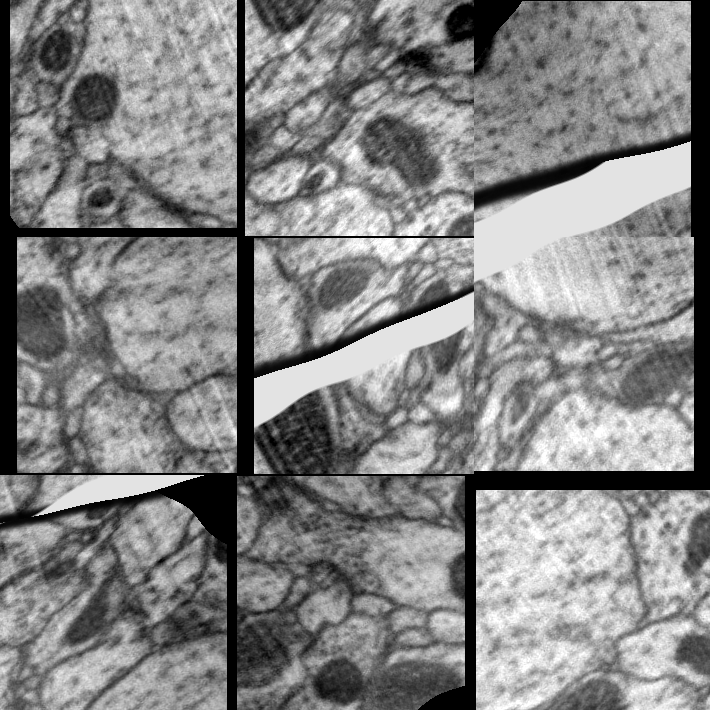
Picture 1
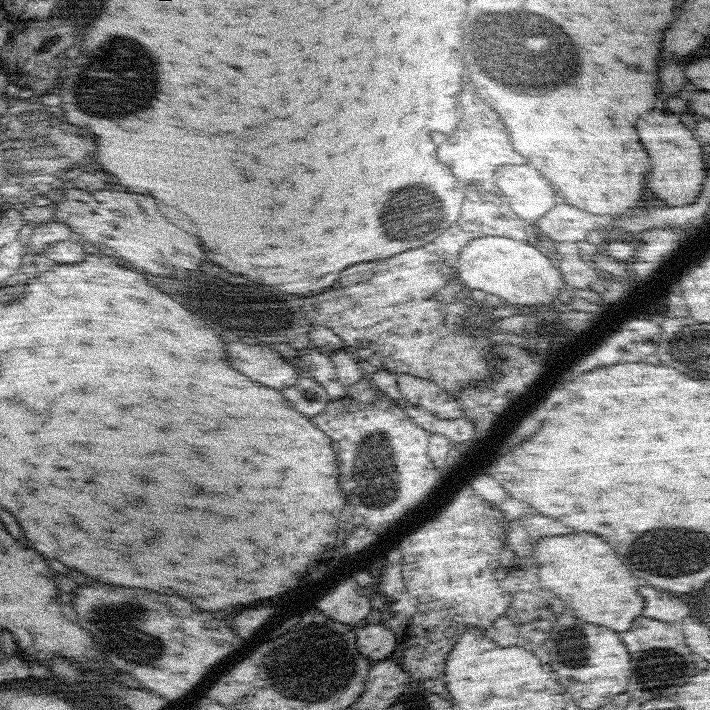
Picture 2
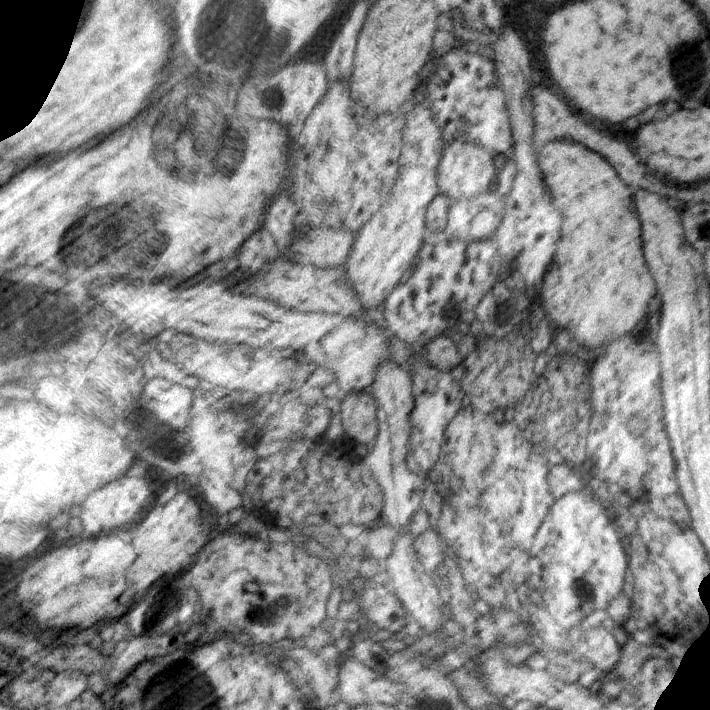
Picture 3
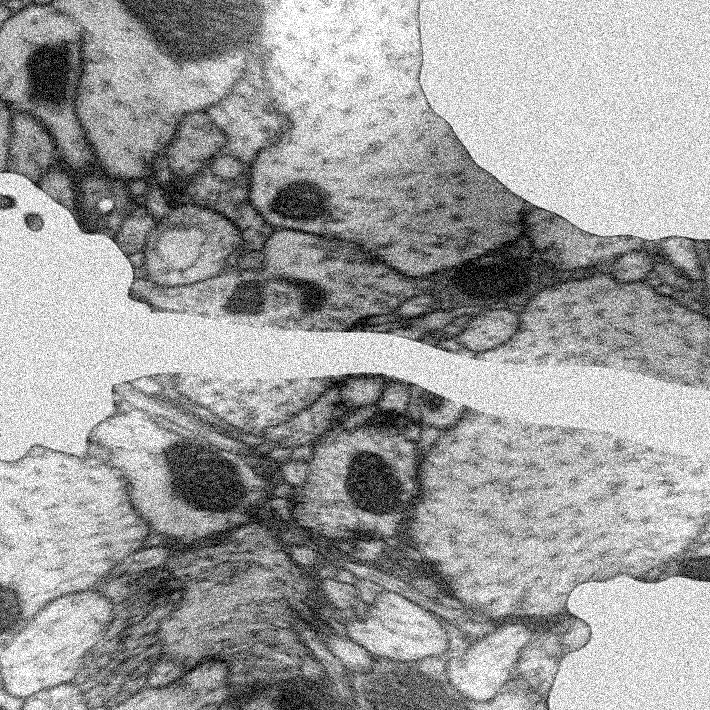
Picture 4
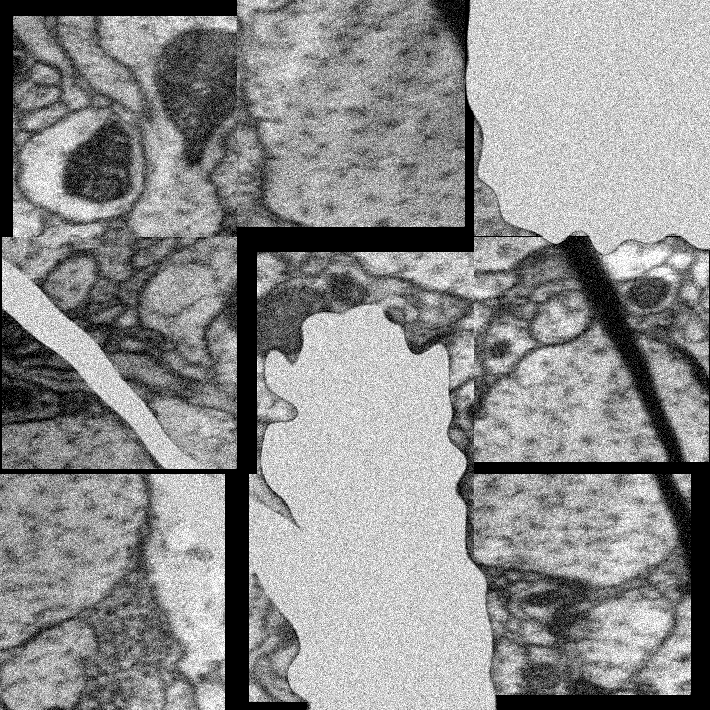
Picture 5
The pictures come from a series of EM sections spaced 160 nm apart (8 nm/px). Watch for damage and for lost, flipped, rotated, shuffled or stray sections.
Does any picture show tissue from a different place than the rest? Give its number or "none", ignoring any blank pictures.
3

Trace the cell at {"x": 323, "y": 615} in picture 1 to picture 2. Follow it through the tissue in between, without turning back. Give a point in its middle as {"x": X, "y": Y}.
{"x": 374, "y": 643}

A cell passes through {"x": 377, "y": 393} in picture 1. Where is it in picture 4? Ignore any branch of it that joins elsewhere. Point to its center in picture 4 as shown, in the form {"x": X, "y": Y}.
{"x": 197, "y": 141}

